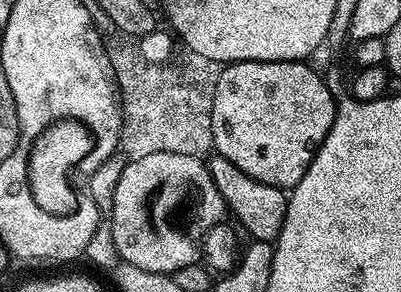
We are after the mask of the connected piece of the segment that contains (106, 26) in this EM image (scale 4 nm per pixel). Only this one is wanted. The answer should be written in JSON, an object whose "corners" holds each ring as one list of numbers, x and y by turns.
{"corners":[[107,21,101,22,98,30,104,40,109,64,116,74,118,89,124,92,120,99,124,124,120,130,119,150,128,159,150,157,150,153,186,153,197,157,207,156,213,150,212,110,208,107,208,95,214,95,212,67,208,67,204,59,196,59,194,54,184,55,184,59,180,59,180,67,172,67,172,71,160,71,160,67,148,67,148,63,140,59,140,51,130,51,130,40,133,36,124,39,124,31,119,31,113,23]]}

